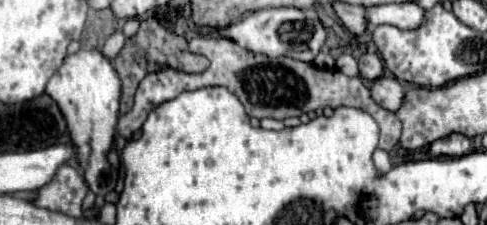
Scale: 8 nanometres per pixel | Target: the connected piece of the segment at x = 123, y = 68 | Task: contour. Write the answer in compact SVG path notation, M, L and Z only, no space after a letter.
M143 20L137 34L131 36L125 42L125 48L121 52L121 56L117 60L113 60L113 68L117 70L121 84L123 84L123 98L121 98L121 112L127 112L131 108L135 90L139 86L139 82L149 74L149 72L159 72L161 68L175 68L187 74L197 74L197 72L205 72L209 62L205 56L197 56L191 54L189 50L185 50L187 40L175 32L169 32L167 28L163 28L161 24L157 24L157 20Z

